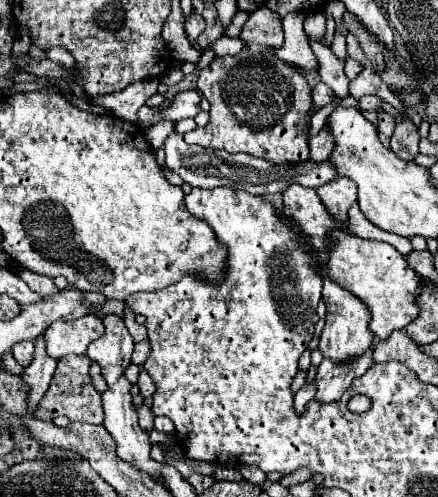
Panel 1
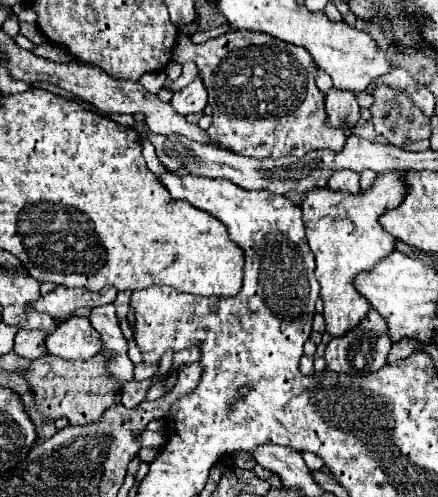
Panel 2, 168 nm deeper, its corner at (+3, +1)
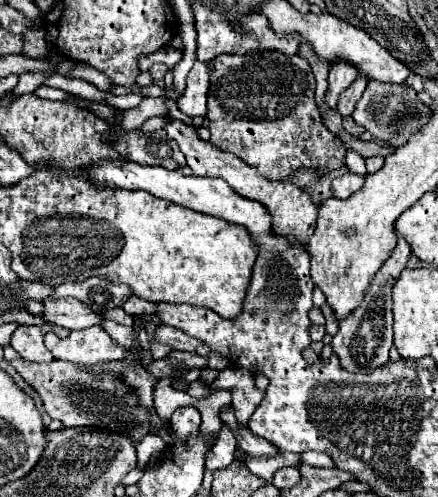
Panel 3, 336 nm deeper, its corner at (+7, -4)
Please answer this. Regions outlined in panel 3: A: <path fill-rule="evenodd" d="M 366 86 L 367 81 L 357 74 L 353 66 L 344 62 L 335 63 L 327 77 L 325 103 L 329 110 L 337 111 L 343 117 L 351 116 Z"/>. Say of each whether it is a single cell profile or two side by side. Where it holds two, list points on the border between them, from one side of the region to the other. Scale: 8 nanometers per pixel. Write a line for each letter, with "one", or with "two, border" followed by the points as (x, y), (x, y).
A: two, border (358, 75), (339, 95), (337, 110)

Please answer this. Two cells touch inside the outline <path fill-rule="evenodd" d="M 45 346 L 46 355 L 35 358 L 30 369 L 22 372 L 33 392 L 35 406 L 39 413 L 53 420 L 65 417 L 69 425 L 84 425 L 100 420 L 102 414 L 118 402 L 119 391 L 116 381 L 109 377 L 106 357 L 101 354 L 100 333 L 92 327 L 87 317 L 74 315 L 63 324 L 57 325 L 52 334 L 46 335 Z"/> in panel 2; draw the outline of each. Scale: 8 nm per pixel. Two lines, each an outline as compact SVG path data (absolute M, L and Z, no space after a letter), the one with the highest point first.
M71 316L63 324L59 324L56 330L45 337L47 353L62 358L64 360L87 360L101 353L102 345L100 333L92 327L87 317Z
M46 353L35 358L30 369L22 373L33 392L37 410L48 419L65 417L69 425L94 423L118 402L119 386L109 377L107 360L101 353L87 360L64 360Z

